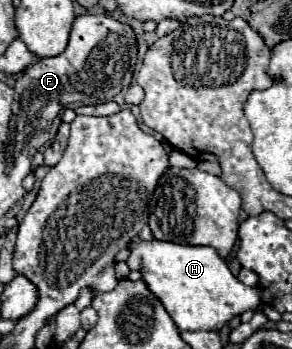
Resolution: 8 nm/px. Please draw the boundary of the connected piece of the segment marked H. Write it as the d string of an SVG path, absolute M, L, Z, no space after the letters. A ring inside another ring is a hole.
M136 240L130 244L130 248L132 254L126 260L130 270L142 272L150 292L158 296L180 330L220 330L234 316L240 316L246 310L256 310L262 304L260 294L250 286L244 286L210 246L182 246L160 240Z

